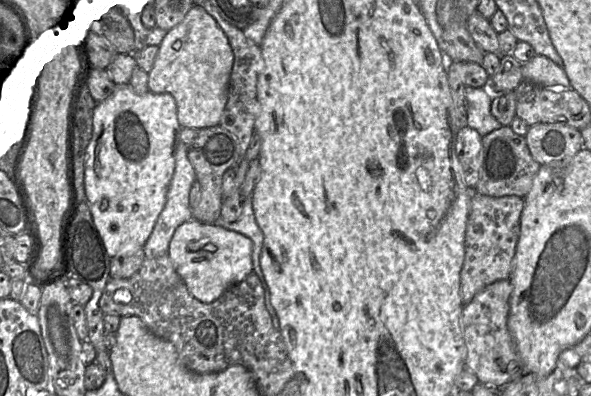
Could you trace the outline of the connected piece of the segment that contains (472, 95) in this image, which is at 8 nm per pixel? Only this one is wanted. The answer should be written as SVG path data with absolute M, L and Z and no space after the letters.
M465 87L467 125L482 137L502 125L491 114L492 99L483 88Z

